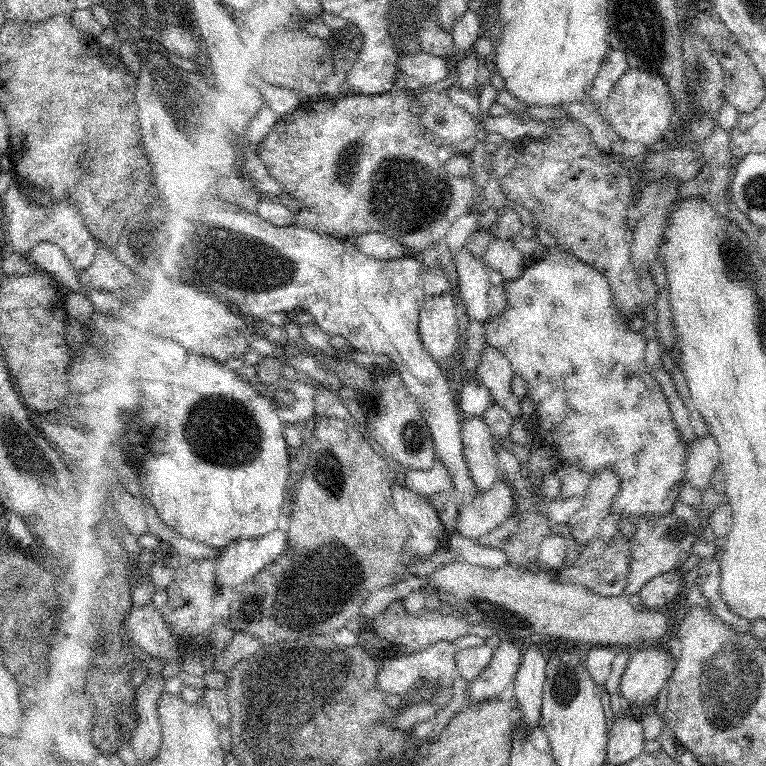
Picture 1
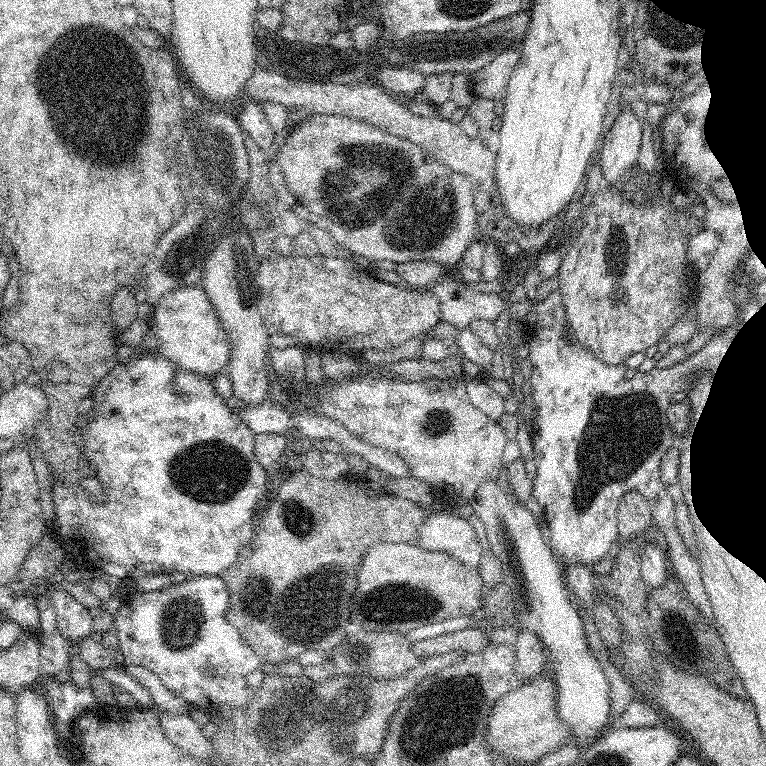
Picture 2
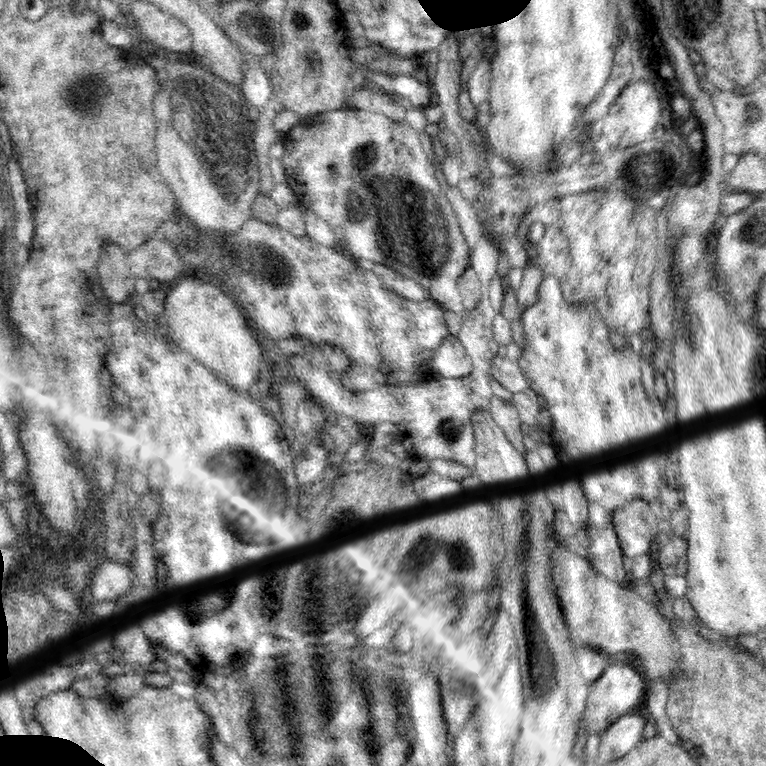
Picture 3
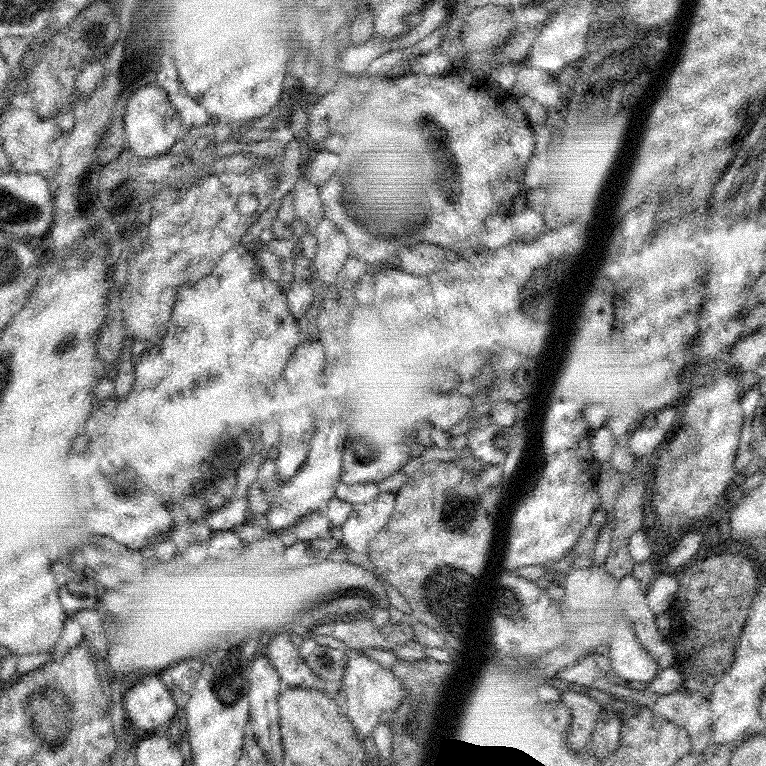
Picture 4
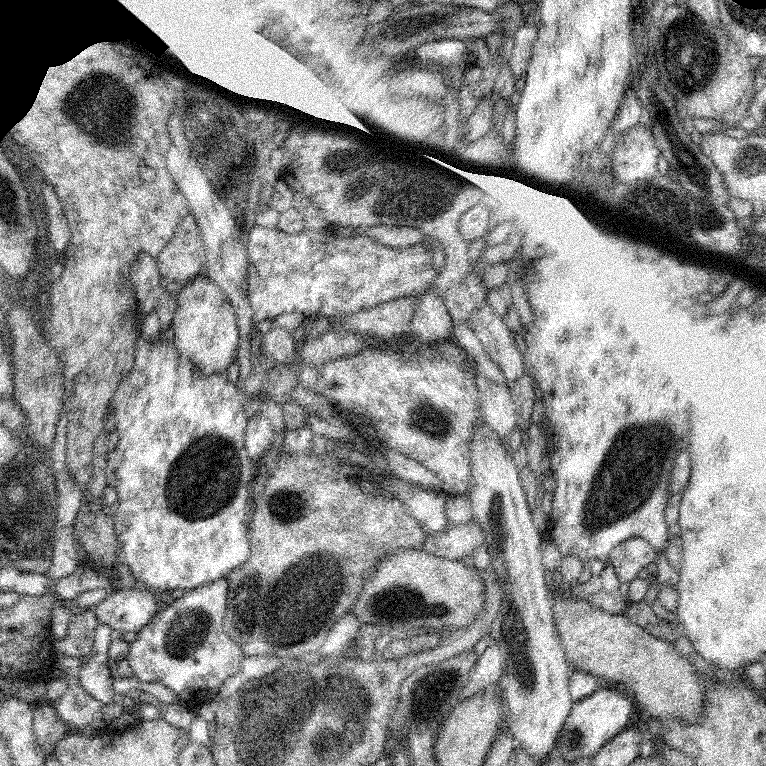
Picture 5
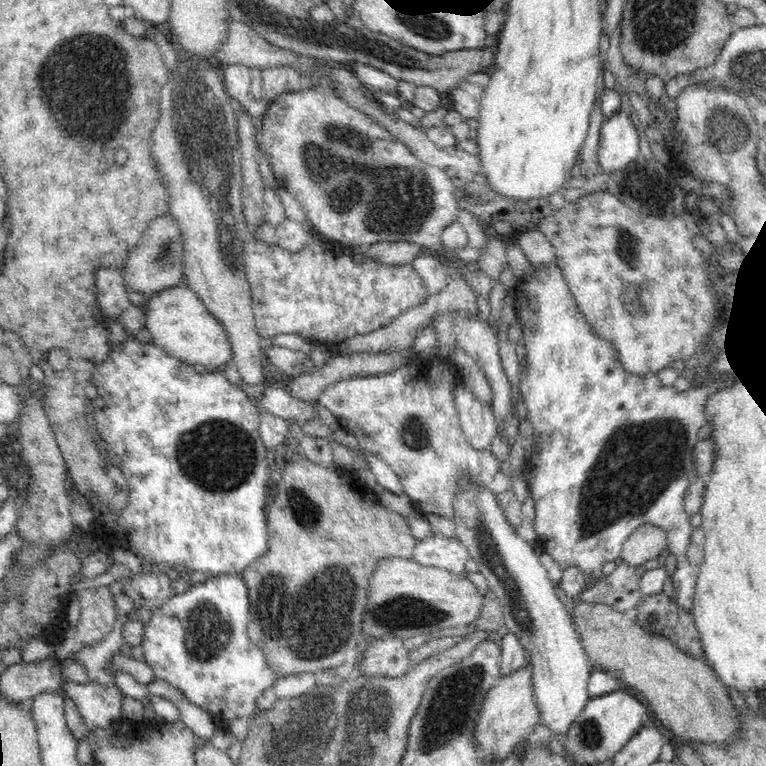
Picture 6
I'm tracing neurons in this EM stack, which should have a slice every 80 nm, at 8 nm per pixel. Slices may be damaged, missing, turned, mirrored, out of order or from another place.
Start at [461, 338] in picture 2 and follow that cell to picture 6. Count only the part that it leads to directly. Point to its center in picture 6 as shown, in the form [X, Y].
[474, 337]

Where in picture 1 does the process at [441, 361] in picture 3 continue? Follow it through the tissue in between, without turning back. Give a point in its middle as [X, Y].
[438, 329]

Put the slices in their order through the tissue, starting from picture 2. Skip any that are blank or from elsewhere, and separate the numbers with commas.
2, 6, 5, 3, 4, 1

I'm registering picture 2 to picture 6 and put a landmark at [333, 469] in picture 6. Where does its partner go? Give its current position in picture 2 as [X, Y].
[343, 473]

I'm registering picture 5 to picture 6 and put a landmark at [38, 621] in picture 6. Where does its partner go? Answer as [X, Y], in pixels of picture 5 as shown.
[18, 645]

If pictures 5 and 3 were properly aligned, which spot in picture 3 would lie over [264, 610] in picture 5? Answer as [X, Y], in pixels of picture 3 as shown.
[295, 597]

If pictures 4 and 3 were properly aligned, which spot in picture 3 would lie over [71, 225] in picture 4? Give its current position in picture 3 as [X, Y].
[704, 187]

